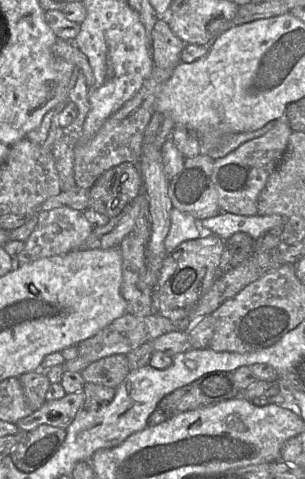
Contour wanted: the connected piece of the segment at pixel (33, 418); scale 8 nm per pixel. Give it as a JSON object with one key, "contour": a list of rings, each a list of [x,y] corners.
{"contour":[[[83,391],[66,394],[58,400],[46,400],[41,408],[18,420],[16,425],[23,432],[29,432],[40,425],[66,429],[74,420],[79,409],[84,406],[84,402]]]}

